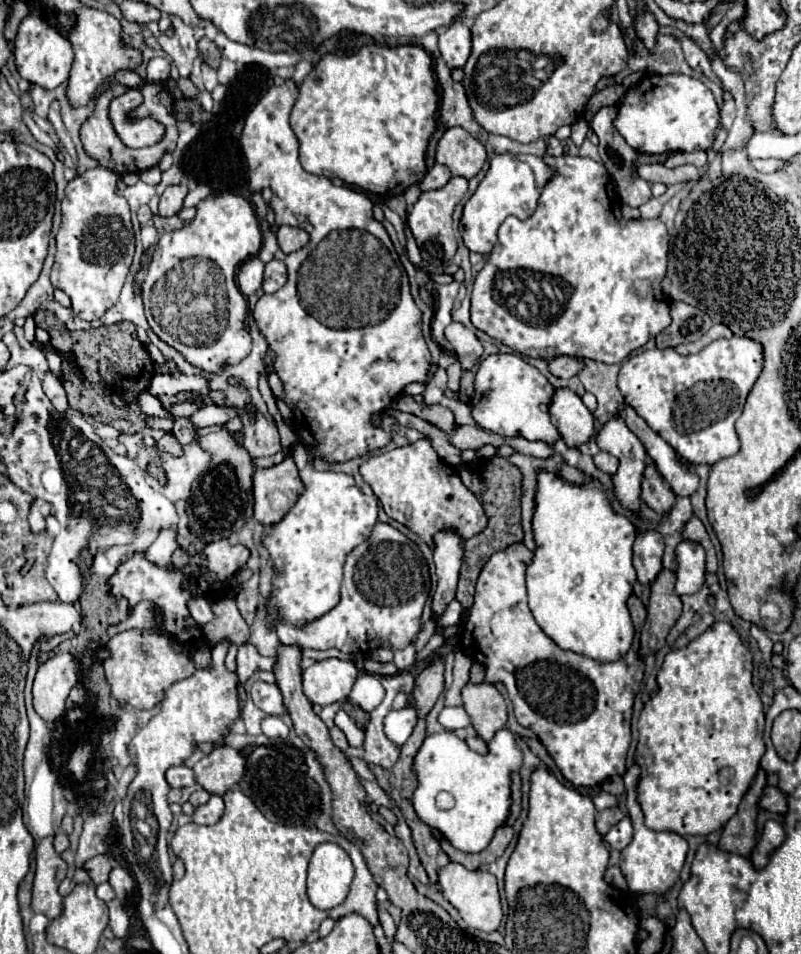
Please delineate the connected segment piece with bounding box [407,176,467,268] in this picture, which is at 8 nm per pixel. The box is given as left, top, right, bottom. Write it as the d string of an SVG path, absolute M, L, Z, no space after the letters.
M455 176L443 188L421 192L419 200L415 202L415 206L409 212L407 222L411 226L415 240L417 240L421 258L425 262L429 262L431 266L443 268L445 264L449 264L449 260L457 252L457 240L455 240L455 234L453 234L453 210L461 202L465 192L467 192L467 180L461 178L461 176Z

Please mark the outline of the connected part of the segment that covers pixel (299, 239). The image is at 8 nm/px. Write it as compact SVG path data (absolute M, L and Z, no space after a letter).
M279 226L277 230L277 242L279 248L285 254L291 254L295 250L299 250L301 246L305 246L309 240L309 234L303 228L293 228L293 226Z

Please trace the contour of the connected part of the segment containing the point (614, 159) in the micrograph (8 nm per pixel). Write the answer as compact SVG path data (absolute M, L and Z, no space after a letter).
M607 106L607 108L601 108L595 118L591 120L591 128L593 132L597 134L599 138L599 156L619 192L619 198L621 202L629 204L629 206L641 206L645 204L649 198L651 198L651 184L641 180L635 172L635 166L637 166L637 152L631 150L631 146L627 146L627 142L623 142L623 136L615 130L613 122L615 122L615 114L617 114L617 108L615 106Z

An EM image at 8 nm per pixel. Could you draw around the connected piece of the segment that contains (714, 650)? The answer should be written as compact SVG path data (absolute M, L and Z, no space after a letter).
M715 622L683 650L671 650L657 674L659 690L643 706L639 716L639 742L635 762L641 768L637 802L651 830L669 830L681 836L707 836L721 830L737 812L743 794L749 790L759 760L765 754L763 702L753 686L753 658L735 628Z

